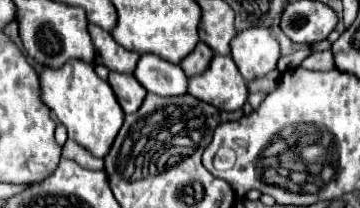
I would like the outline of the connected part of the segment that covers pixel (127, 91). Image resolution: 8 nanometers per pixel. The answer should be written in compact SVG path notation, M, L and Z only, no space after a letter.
M109 73L109 83L115 89L115 97L125 113L137 113L139 107L145 101L147 89L139 85L139 81L133 75L123 75L123 73Z

